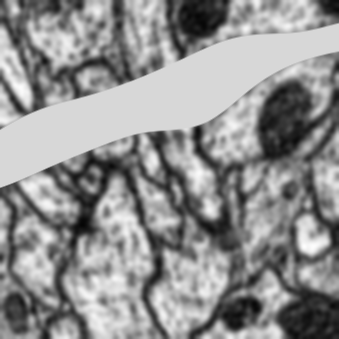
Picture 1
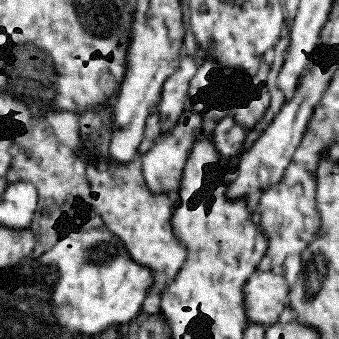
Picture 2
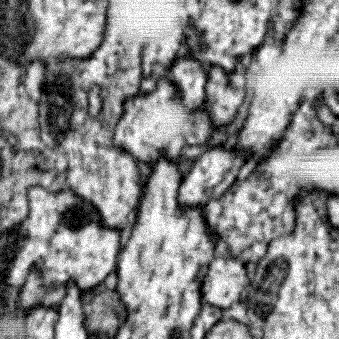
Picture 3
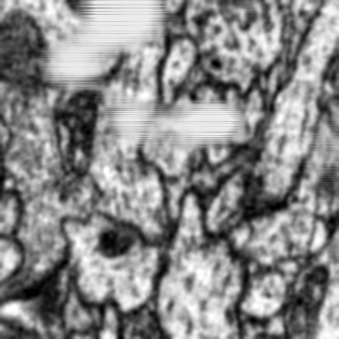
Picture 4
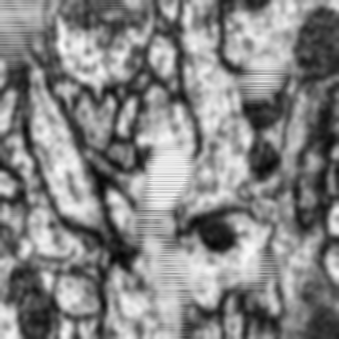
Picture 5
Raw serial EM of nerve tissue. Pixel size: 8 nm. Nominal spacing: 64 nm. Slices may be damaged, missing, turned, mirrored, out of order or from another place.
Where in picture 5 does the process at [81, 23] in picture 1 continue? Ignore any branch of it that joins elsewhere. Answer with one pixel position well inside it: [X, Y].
[79, 24]

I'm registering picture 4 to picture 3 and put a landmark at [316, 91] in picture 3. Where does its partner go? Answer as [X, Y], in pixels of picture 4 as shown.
[337, 97]

